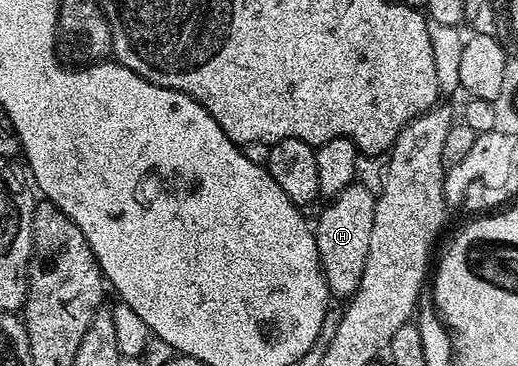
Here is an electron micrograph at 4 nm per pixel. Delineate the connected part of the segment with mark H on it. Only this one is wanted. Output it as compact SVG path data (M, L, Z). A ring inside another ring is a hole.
M357 182L350 184L345 190L341 190L341 194L330 197L326 201L327 209L320 214L319 221L314 221L313 231L319 251L319 261L323 267L323 277L327 283L328 293L332 297L350 298L355 295L357 286L361 286L361 274L365 274L365 262L369 258L369 233L373 230L375 198L376 193L365 190L365 186Z

